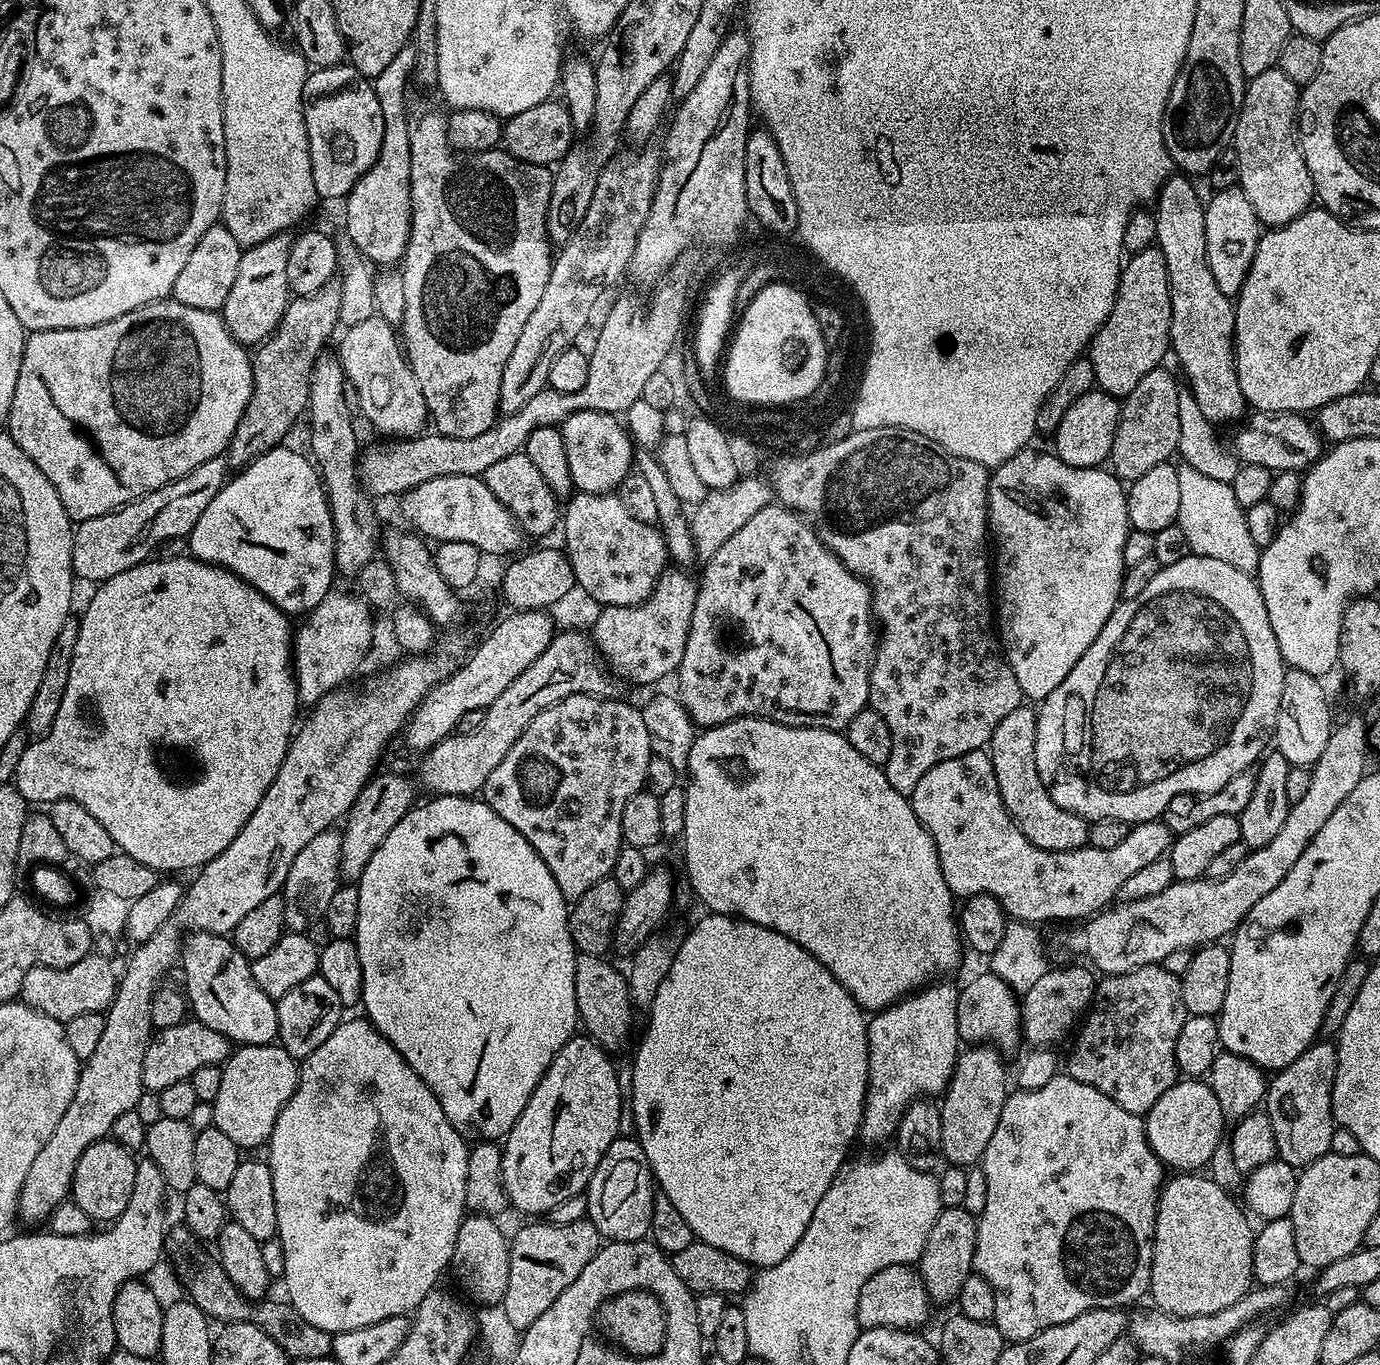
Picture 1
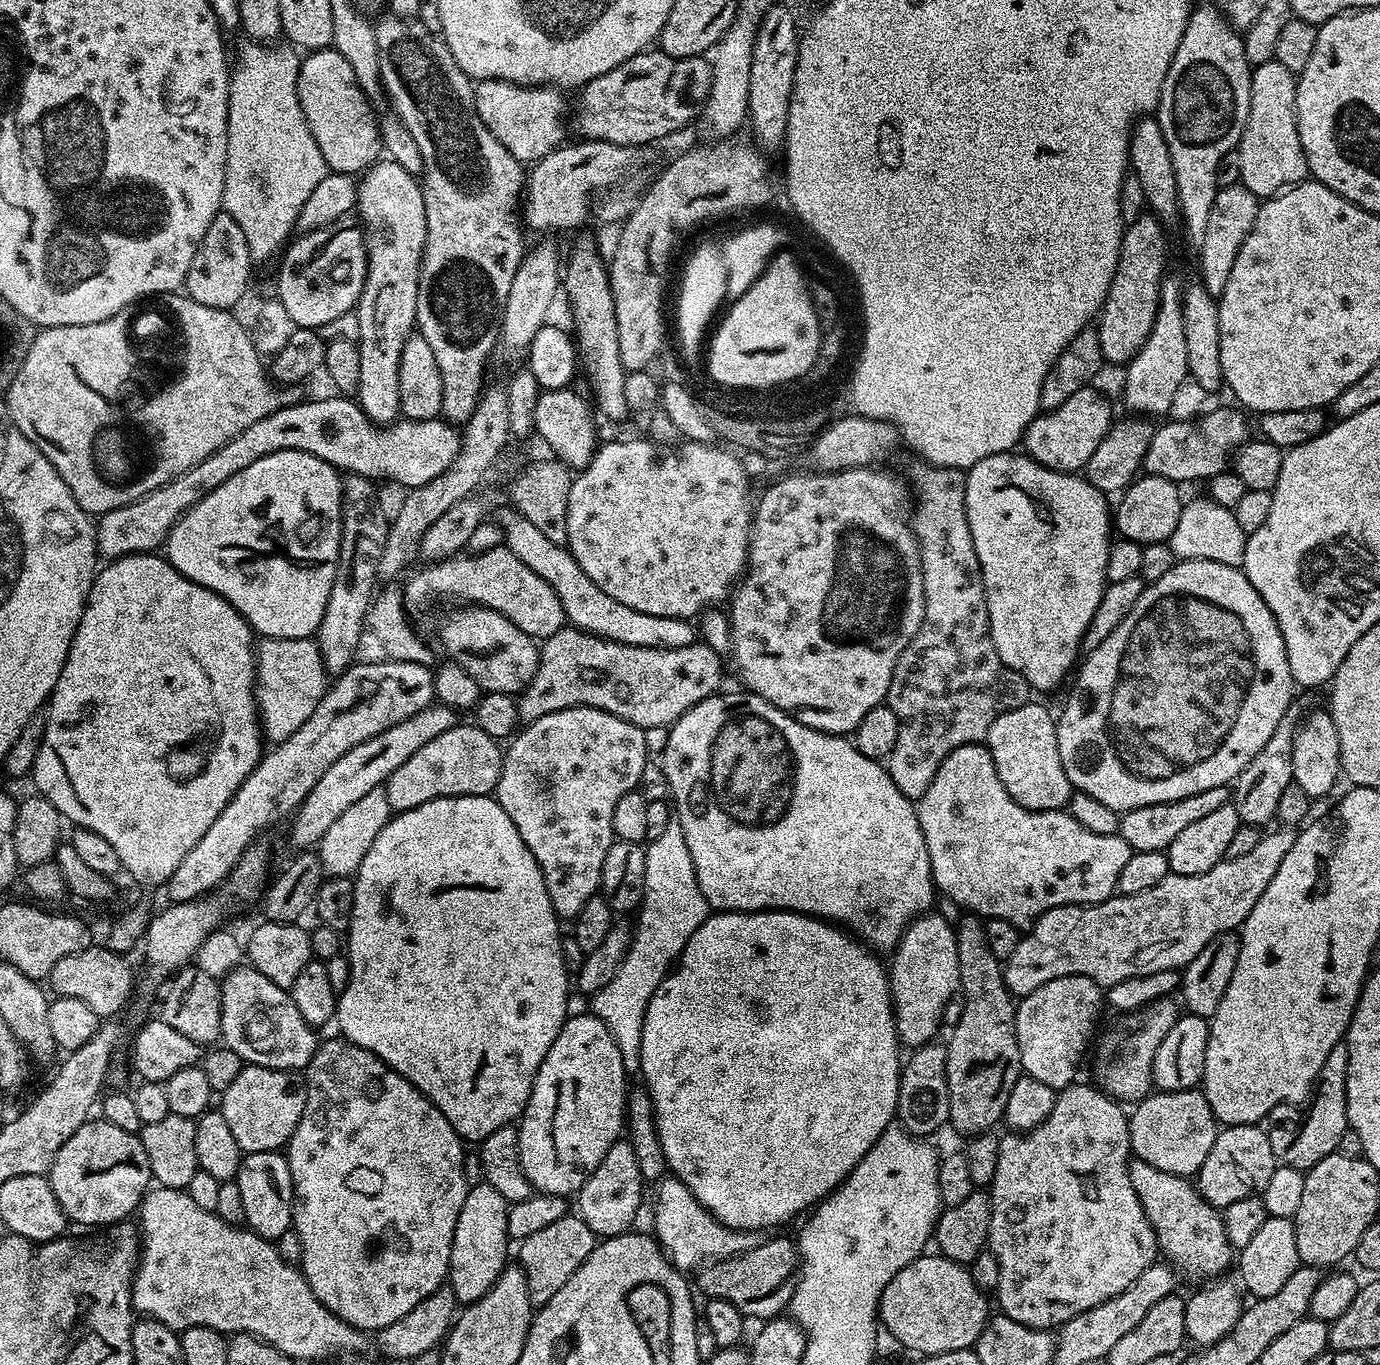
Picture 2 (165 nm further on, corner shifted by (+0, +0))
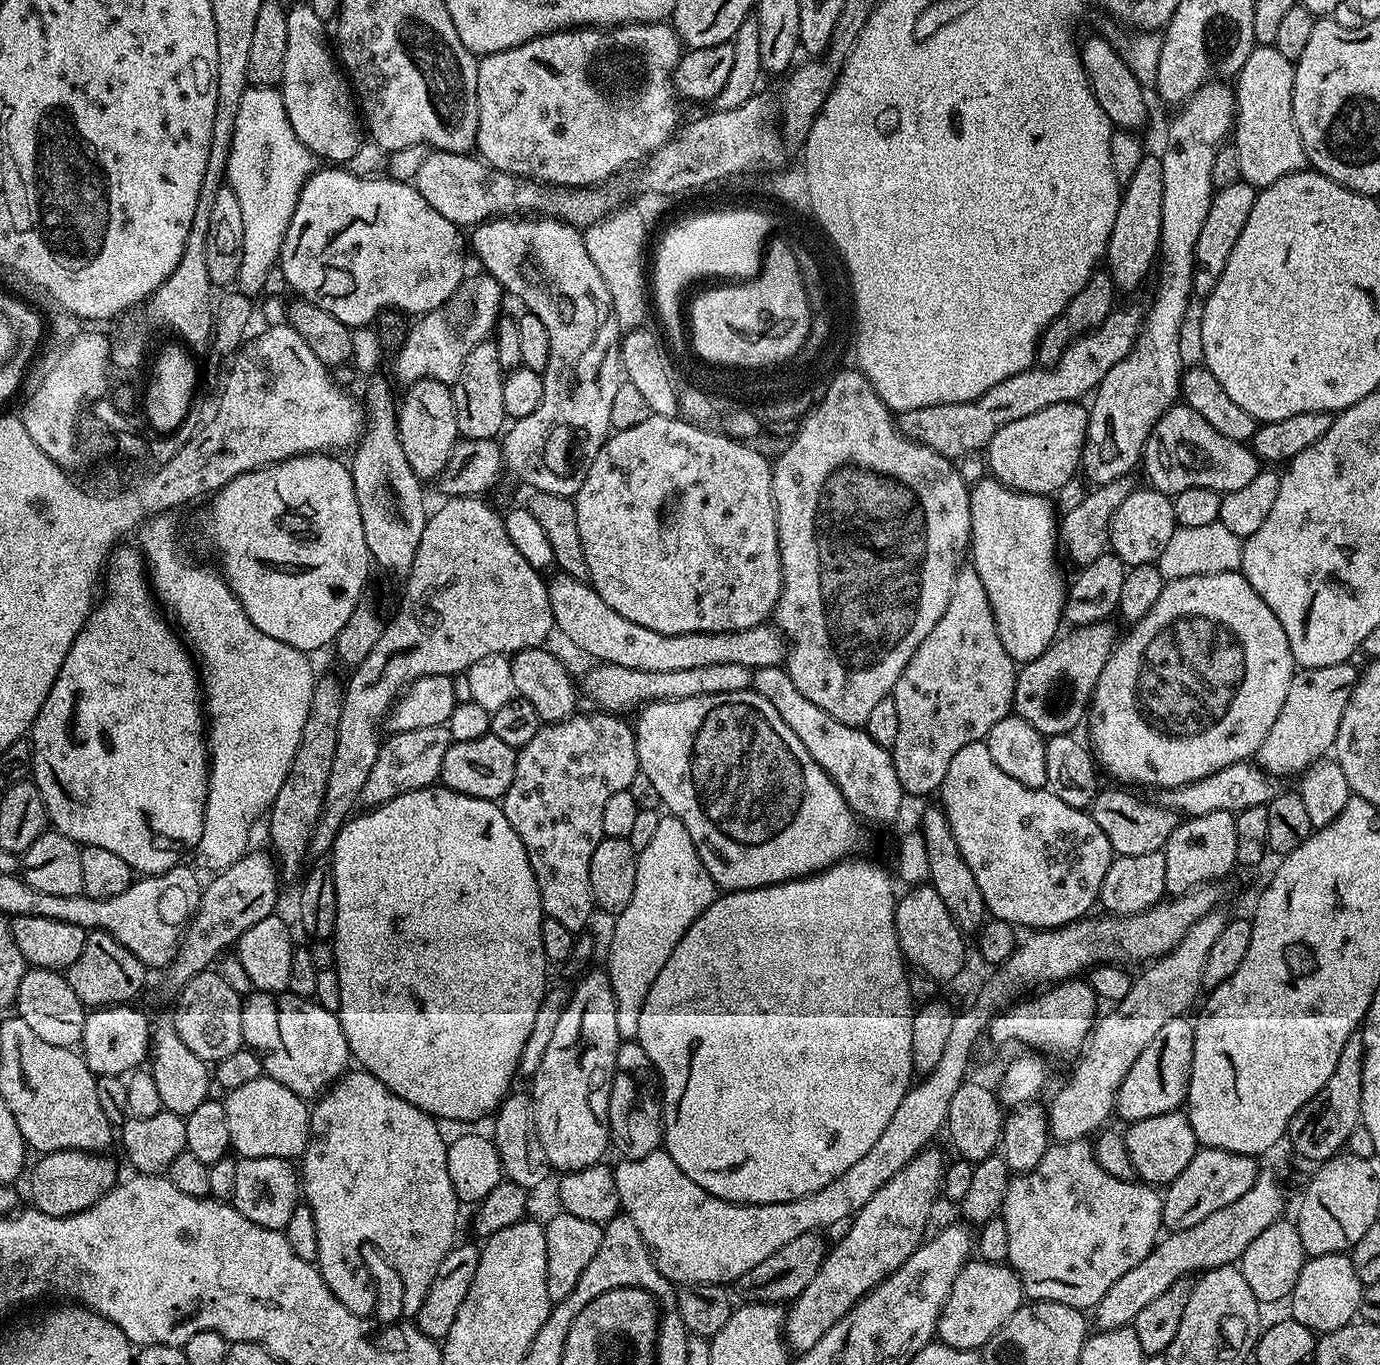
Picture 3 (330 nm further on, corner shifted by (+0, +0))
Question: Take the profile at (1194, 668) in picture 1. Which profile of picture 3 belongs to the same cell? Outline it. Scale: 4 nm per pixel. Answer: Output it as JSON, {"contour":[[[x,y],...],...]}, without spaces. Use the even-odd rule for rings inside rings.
{"contour":[[[1223,572],[1169,580],[1165,583],[1162,594],[1158,594],[1158,602],[1154,602],[1154,606],[1146,610],[1143,618],[1129,628],[1132,629],[1129,630],[1128,637],[1125,640],[1123,637],[1112,649],[1112,656],[1096,683],[1090,711],[1086,716],[1086,729],[1092,735],[1090,746],[1101,765],[1106,765],[1116,777],[1123,778],[1126,782],[1146,784],[1150,788],[1156,788],[1155,790],[1167,790],[1198,782],[1231,764],[1251,761],[1262,746],[1262,738],[1270,734],[1270,726],[1274,726],[1274,718],[1278,718],[1282,702],[1286,702],[1286,690],[1290,690],[1294,661],[1290,654],[1290,642],[1286,642],[1286,630],[1282,630],[1282,622],[1274,618],[1274,610],[1270,610],[1270,606],[1262,602],[1244,573]]]}

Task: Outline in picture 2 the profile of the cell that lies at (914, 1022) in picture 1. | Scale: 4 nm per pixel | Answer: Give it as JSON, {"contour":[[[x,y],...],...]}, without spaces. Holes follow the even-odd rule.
{"contour":[[[936,910],[917,916],[904,931],[891,956],[890,983],[896,1034],[901,1045],[909,1049],[931,1044],[937,1039],[936,1031],[942,1028],[944,1007],[960,987],[955,927],[951,923],[948,925],[947,918],[939,916]]]}

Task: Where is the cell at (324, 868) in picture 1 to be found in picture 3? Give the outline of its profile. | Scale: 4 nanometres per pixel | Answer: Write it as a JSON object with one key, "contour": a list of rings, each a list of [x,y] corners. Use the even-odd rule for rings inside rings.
{"contour":[[[443,724],[391,733],[380,745],[378,758],[366,777],[366,786],[362,786],[361,801],[375,806],[390,802],[398,794],[406,794],[410,790],[433,787],[439,781],[446,750],[450,750],[453,742],[450,730]]]}

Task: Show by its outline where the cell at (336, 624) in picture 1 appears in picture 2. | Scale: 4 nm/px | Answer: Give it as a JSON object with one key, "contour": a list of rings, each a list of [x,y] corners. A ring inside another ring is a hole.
{"contour":[[[261,639],[256,648],[256,707],[263,735],[272,742],[290,738],[314,714],[314,706],[318,706],[329,684],[330,677],[324,671],[320,645],[315,639]]]}

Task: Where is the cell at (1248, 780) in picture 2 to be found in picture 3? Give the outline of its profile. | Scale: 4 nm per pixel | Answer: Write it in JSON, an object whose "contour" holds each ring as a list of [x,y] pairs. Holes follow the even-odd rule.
{"contour":[[[1349,662],[1293,671],[1290,690],[1286,690],[1286,702],[1282,702],[1282,710],[1278,710],[1278,718],[1274,718],[1270,734],[1262,738],[1262,746],[1254,757],[1259,767],[1277,777],[1296,778],[1315,760],[1325,759],[1333,751],[1342,714],[1346,714],[1350,694],[1358,679],[1358,668],[1354,665]]]}

